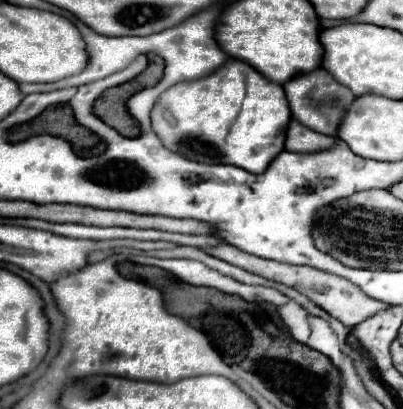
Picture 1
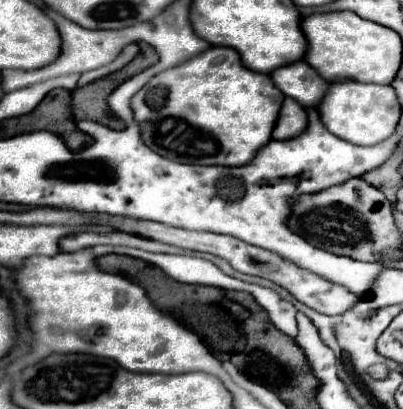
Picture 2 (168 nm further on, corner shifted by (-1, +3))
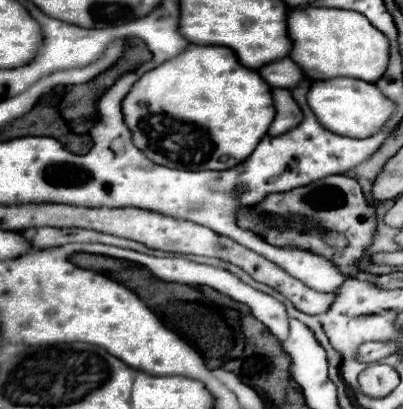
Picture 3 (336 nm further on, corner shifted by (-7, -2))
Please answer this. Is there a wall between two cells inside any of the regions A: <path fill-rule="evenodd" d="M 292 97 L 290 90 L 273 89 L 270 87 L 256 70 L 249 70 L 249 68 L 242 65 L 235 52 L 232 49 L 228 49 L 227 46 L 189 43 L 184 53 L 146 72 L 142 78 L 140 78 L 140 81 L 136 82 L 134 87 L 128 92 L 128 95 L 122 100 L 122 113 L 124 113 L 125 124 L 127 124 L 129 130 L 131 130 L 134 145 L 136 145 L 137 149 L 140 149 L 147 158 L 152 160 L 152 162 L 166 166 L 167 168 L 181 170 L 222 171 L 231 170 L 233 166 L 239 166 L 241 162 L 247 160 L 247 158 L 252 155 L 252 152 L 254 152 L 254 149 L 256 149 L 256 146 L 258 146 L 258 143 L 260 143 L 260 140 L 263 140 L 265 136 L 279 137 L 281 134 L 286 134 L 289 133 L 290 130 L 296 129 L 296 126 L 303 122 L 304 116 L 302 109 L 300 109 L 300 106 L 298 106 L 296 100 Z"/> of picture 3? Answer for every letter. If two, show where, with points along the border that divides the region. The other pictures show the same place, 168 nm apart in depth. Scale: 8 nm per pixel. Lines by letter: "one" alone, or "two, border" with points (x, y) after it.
A: two, border (273, 89), (271, 93), (275, 115), (267, 130), (268, 134)

